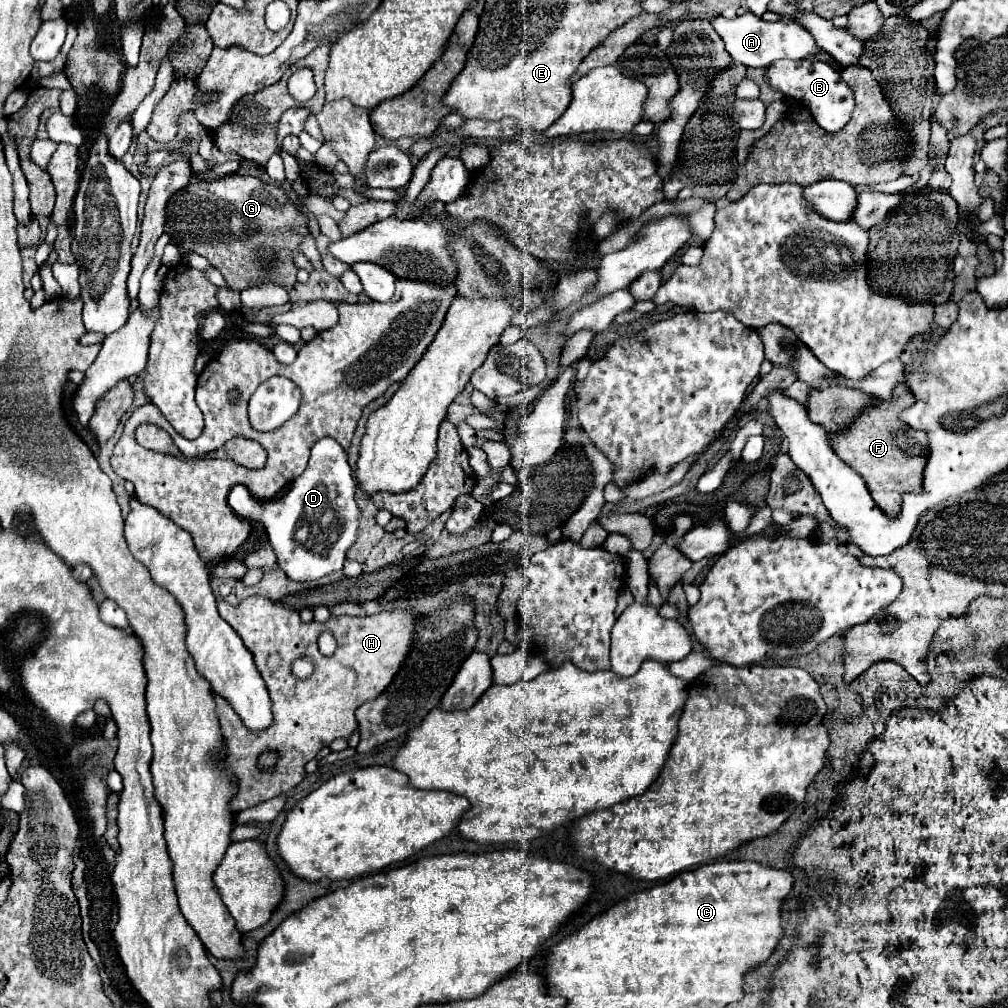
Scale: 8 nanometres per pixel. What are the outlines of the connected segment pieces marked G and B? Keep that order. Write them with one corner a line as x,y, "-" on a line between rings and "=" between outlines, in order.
237,173
209,183
191,183
179,193
175,193
167,205
167,223
165,223
167,231
171,233
171,243
175,243
177,247
183,247
185,251
207,257
221,271
227,285
235,291
243,291
257,279
267,277
269,269
261,261
257,261
257,255
255,255
255,247
261,247
261,245
277,251
279,267
273,269
273,279
277,279
279,285
291,291
295,285
295,271
297,271
293,263
293,253
301,251
301,239
309,235
307,225
309,225
309,219
291,203
283,187
269,185
257,177
237,175
=
777,59
765,69
765,81
769,83
771,89
781,91
787,99
803,103
809,111
813,121
827,133
837,133
841,131
847,121
851,119
855,99
853,99
853,89
841,79
841,73
833,69
831,65
817,61
817,59

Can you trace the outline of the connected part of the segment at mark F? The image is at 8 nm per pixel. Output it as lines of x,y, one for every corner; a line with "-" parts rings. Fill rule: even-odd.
897,385
893,401
879,401
875,407
865,409
845,433
831,435
835,453
865,479
871,497
875,499
877,507
885,511
885,515
897,515
897,511
901,511
901,495
921,491
925,459
929,457
927,435
923,431
907,431
909,425
901,423
899,419
899,413
911,405
913,393
909,387

